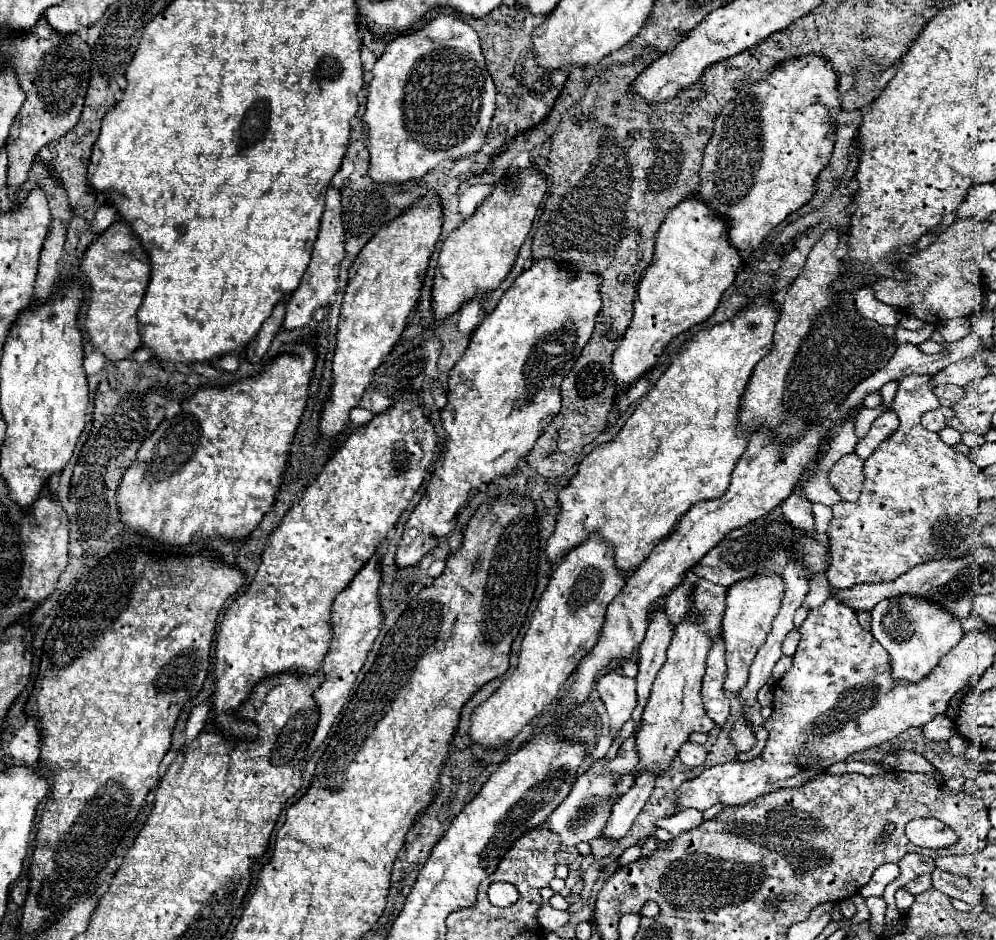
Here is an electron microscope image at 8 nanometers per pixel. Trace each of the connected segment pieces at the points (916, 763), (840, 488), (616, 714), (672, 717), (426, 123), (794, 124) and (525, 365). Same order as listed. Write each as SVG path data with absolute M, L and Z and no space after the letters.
M896 752L884 758L884 764L892 766L894 770L902 770L902 772L918 772L918 774L928 774L932 776L938 784L944 782L944 776L920 754L916 752Z
M846 454L830 468L828 482L840 494L842 500L856 502L856 498L860 496L862 482L864 482L862 466L864 460L860 460L856 454Z
M608 672L598 678L596 688L606 706L610 730L616 736L616 732L620 732L622 724L630 720L630 714L636 708L636 682L634 678L622 676L618 672Z
M698 578L696 580L696 584L692 588L692 594L690 594L690 602L692 602L690 614L674 628L674 636L672 636L672 642L668 646L668 660L664 662L664 666L660 668L660 672L656 676L650 700L648 700L648 704L644 708L644 714L642 714L642 726L640 726L638 736L636 736L636 750L640 754L640 766L638 766L638 770L642 770L642 768L654 770L654 772L666 770L668 764L672 762L672 758L676 756L676 752L680 750L680 746L688 740L688 736L692 732L704 732L704 734L708 734L716 726L714 720L708 718L706 710L702 708L700 684L702 684L702 676L704 676L704 670L706 670L708 650L712 648L714 638L720 636L720 620L722 620L724 606L726 606L724 598L726 598L726 588L724 586L714 584L714 582L706 580L706 578Z
M438 14L422 30L398 36L376 60L372 74L374 76L368 84L368 102L362 122L366 148L370 152L368 176L374 182L402 184L422 178L442 160L462 160L482 148L496 110L496 86L486 70L478 34L466 22L454 16Z
M804 56L798 60L786 60L762 82L742 88L718 114L714 134L704 150L700 190L696 192L696 198L728 222L728 242L736 250L756 250L778 224L812 200L818 174L824 170L834 150L838 112L840 98L836 72L820 56Z
M536 260L504 292L498 306L474 330L464 356L450 370L446 406L440 410L446 430L446 444L434 464L426 494L410 514L404 536L396 550L396 566L408 568L438 546L438 540L456 528L458 514L470 504L470 492L476 496L482 486L496 478L506 478L516 470L520 460L534 448L536 440L552 418L560 412L560 384L568 368L576 362L582 348L592 336L592 320L600 312L600 278L586 270L574 272L552 260Z

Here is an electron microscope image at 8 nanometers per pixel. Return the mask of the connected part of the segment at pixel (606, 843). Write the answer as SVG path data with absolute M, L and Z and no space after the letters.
M596 838L596 840L590 840L590 846L592 846L592 856L594 860L602 860L606 858L614 848L616 848L618 840L606 840L606 838Z

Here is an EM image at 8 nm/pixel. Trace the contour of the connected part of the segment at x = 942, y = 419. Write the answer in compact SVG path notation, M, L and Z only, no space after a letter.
M938 408L934 412L926 412L922 416L922 424L928 430L942 430L948 426L948 420L954 416L952 408Z

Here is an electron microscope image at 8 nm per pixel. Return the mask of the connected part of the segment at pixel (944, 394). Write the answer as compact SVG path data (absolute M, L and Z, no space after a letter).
M938 386L934 394L938 396L942 406L954 406L956 402L964 398L964 388L962 386Z

